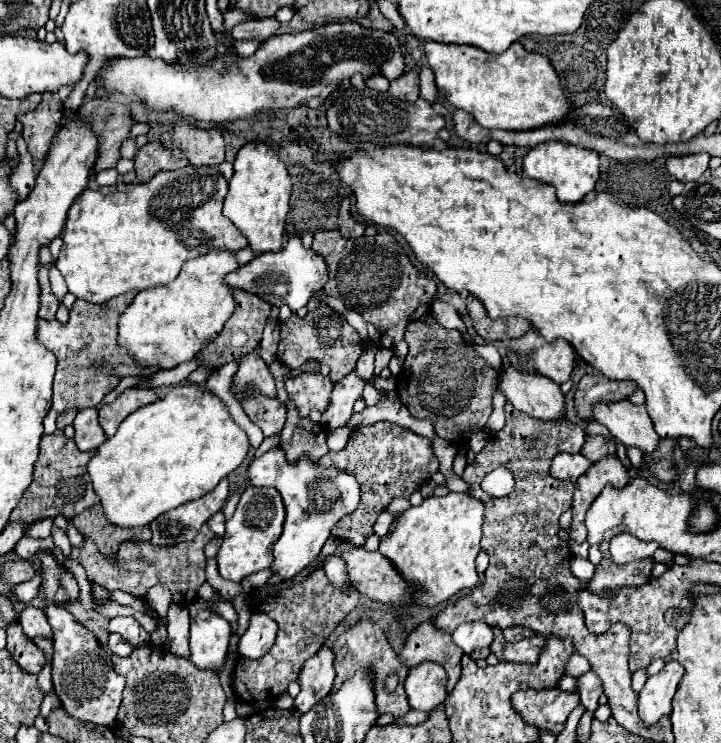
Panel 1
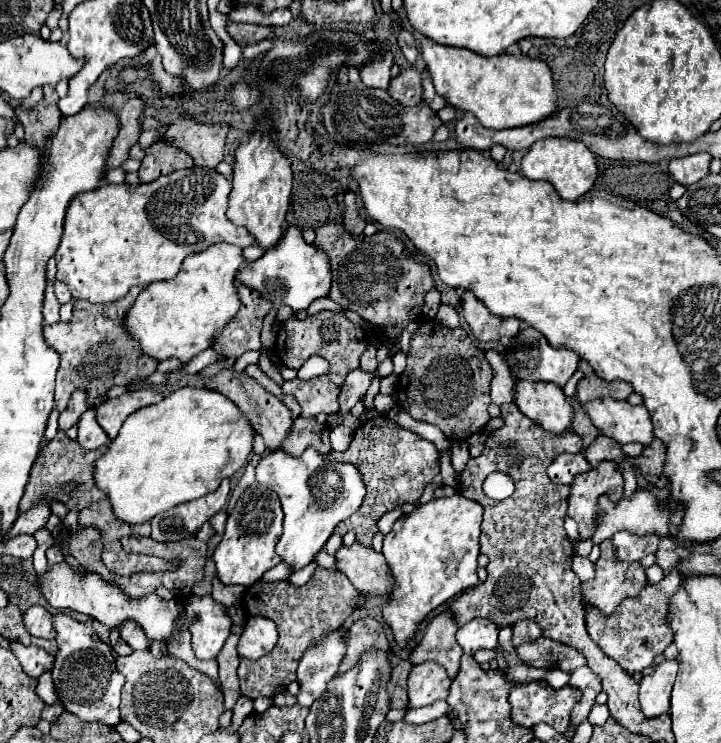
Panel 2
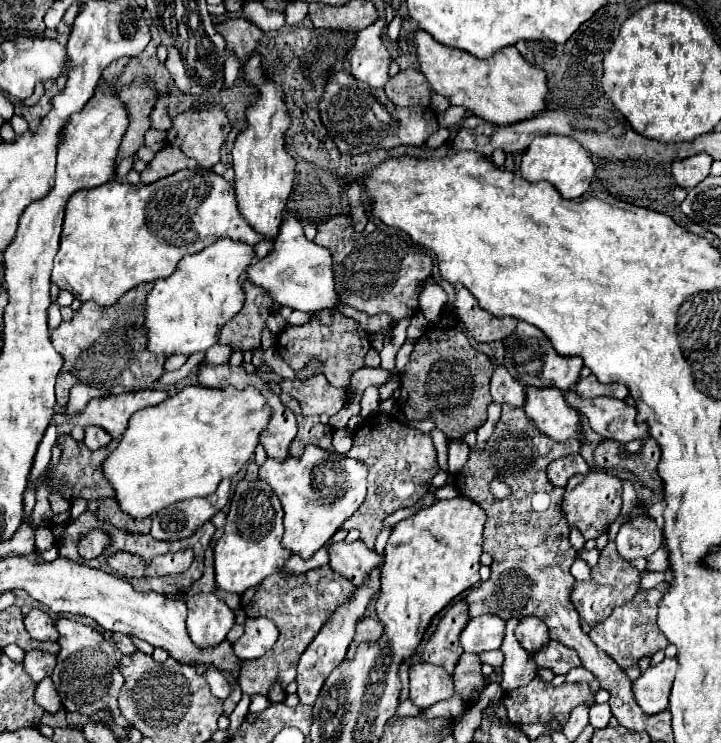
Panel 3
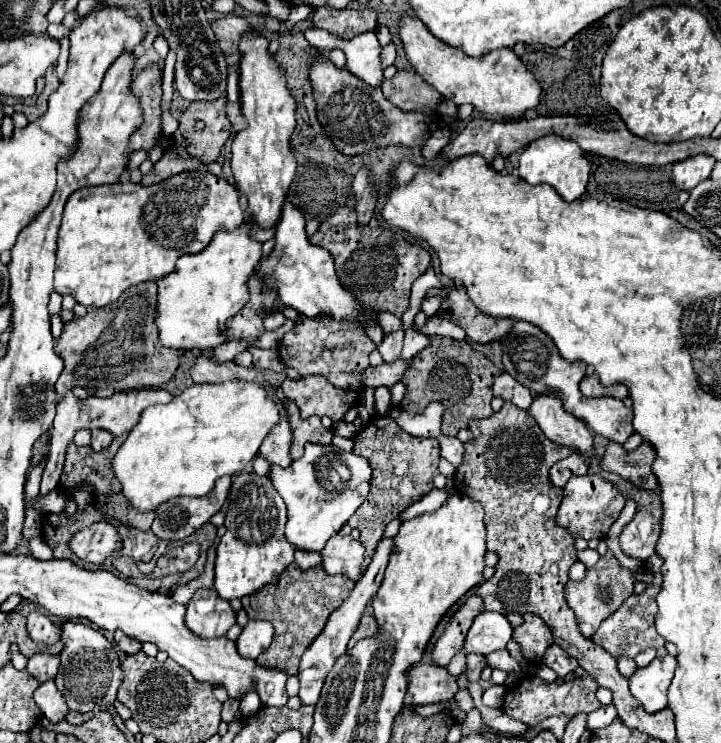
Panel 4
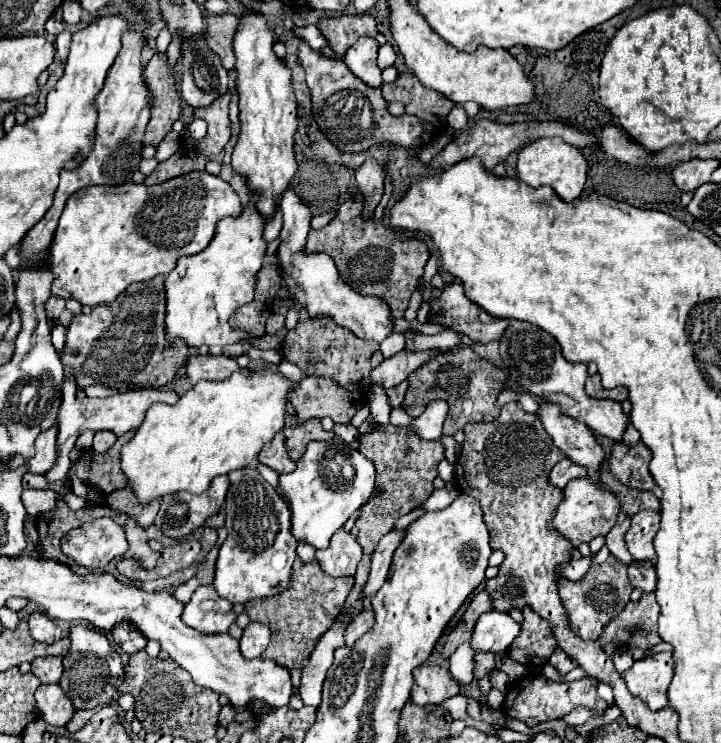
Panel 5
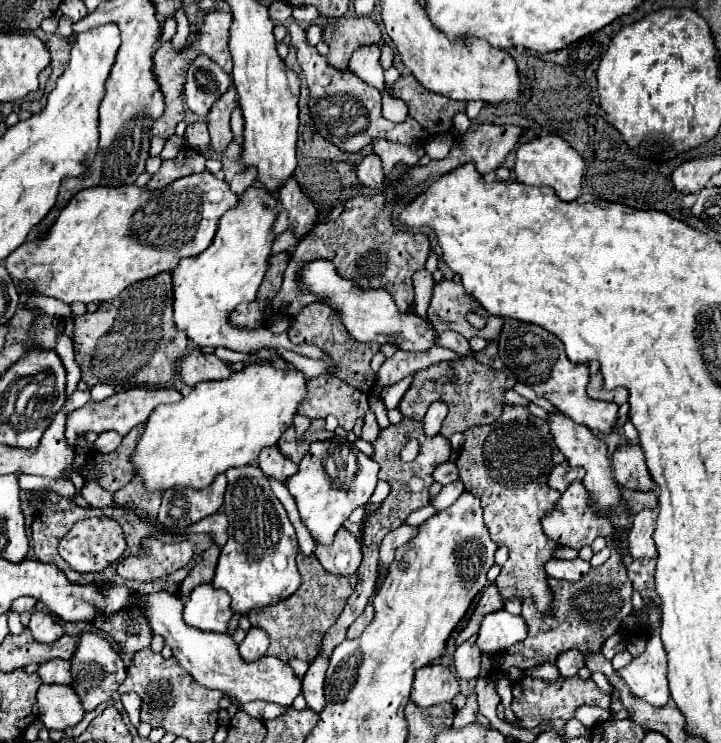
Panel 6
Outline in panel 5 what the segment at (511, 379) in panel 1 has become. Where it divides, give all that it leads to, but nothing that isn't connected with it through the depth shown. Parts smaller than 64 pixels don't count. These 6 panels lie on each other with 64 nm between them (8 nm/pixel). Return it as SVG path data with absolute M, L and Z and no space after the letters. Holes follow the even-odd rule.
M542 402L536 414L542 420L542 426L548 432L548 436L554 440L554 444L562 452L566 452L566 456L572 458L576 464L586 466L590 480L600 482L598 468L604 460L604 450L596 442L594 434L578 420L566 416L554 402Z

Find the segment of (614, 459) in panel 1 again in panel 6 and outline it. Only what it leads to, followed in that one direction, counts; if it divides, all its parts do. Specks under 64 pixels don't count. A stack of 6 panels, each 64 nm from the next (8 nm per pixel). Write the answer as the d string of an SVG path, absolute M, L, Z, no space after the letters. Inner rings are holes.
M572 482L566 492L560 496L560 500L556 502L556 506L544 516L542 520L542 528L546 532L548 538L552 538L554 542L562 544L562 546L570 546L570 548L576 548L580 550L582 546L588 546L594 542L594 538L598 536L604 536L604 538L610 538L612 536L612 518L608 514L600 514L594 510L592 506L592 500L590 500L590 494L586 492L584 484L582 482Z

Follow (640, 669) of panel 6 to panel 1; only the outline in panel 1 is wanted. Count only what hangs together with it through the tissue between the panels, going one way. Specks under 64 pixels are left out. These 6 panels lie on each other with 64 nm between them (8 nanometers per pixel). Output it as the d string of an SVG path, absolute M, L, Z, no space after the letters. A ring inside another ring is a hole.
M670 660L658 674L648 678L638 700L640 720L644 724L654 726L660 718L670 716L672 698L678 690L682 676L684 676L684 666L680 666L676 660Z

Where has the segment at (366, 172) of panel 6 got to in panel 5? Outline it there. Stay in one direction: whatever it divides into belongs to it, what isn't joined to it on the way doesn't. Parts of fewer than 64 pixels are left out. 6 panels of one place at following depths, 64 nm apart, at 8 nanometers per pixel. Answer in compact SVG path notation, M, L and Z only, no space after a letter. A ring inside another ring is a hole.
M368 158L356 170L356 182L358 182L358 188L360 188L362 198L364 198L362 216L364 216L364 220L368 220L368 218L372 218L374 208L378 206L378 202L384 194L384 170L382 170L382 166L374 158Z

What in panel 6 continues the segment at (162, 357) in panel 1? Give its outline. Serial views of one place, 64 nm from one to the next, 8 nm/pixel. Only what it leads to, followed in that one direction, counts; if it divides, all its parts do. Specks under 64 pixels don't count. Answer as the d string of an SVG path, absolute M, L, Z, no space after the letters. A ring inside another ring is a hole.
M250 186L246 194L240 196L240 204L234 210L228 210L218 224L218 232L212 244L194 258L180 260L178 268L172 270L172 286L174 286L174 326L184 330L188 340L198 346L224 346L230 350L254 352L258 348L274 348L286 362L294 364L306 378L320 376L332 372L332 362L320 348L308 344L292 344L288 334L272 334L268 328L260 330L242 330L232 328L228 322L230 312L242 304L252 302L256 298L256 290L264 278L268 268L268 256L274 236L270 228L276 220L276 200L262 186Z

